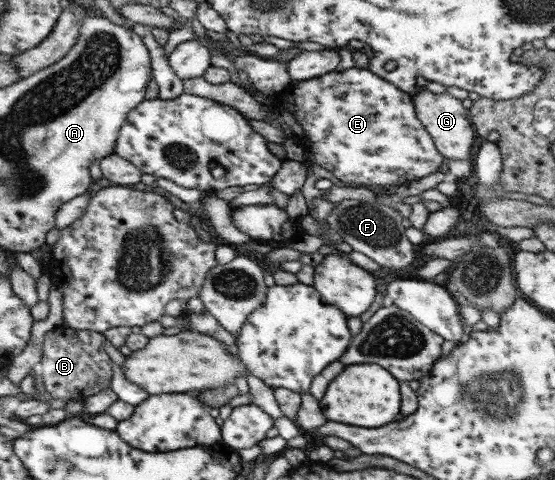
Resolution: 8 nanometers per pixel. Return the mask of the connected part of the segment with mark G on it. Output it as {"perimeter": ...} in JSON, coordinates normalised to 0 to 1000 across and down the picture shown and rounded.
{"perimeter":[[[759,183],[741,196],[741,210],[748,229],[750,246],[760,256],[768,275],[777,283],[784,310],[800,333],[845,333],[850,335],[847,304],[854,292],[852,265],[841,246],[841,231],[832,223],[831,208],[807,194],[780,196]]]}

